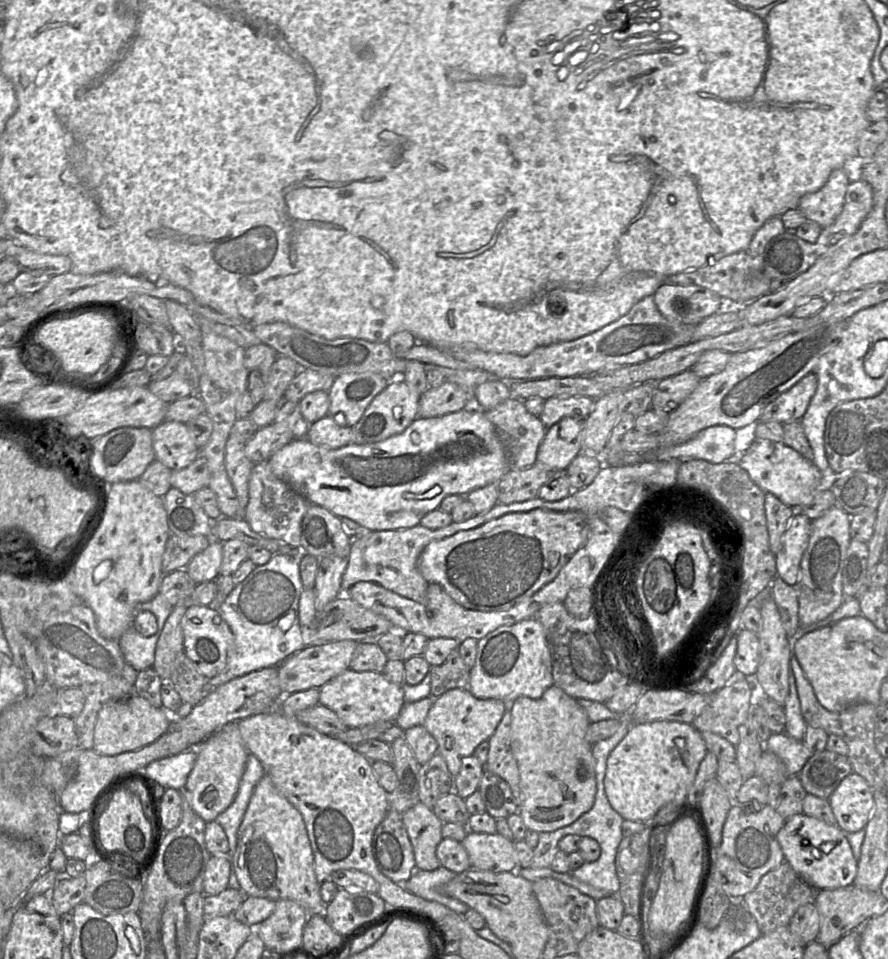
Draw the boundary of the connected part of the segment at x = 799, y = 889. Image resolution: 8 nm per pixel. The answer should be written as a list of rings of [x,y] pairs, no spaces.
[[[784,861],[765,874],[754,891],[742,897],[742,902],[755,918],[761,933],[764,934],[780,927],[787,927],[799,907],[814,901],[815,893],[816,891],[794,871],[791,865]]]

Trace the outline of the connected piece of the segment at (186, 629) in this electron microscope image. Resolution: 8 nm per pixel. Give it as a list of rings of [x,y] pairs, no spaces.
[[[188,603],[182,619],[184,652],[207,679],[220,674],[226,666],[227,655],[234,642],[234,634],[215,607]]]

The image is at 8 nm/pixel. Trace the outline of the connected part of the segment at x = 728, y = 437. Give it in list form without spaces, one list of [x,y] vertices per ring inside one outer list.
[[[715,425],[708,428],[705,428],[698,432],[694,437],[692,437],[690,440],[686,441],[685,443],[668,447],[665,449],[657,449],[654,451],[654,459],[644,459],[644,460],[668,460],[672,458],[678,458],[681,460],[681,462],[691,459],[701,459],[708,461],[710,463],[718,464],[722,462],[737,462],[737,460],[733,459],[734,454],[734,440],[736,436],[735,429],[726,426],[726,425]]]

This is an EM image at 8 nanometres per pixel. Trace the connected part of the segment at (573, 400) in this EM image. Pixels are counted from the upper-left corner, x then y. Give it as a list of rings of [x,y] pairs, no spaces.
[[[583,396],[550,398],[545,401],[544,410],[539,419],[546,429],[563,418],[574,418],[584,422],[591,414],[594,404],[595,400]]]

